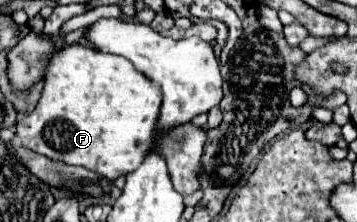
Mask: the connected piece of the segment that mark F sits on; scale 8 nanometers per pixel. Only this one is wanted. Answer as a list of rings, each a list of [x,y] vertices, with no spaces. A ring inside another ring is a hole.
[[[72,44],[54,52],[54,56],[50,58],[42,98],[38,100],[34,112],[16,124],[16,132],[20,144],[26,146],[28,150],[42,154],[50,160],[84,166],[92,172],[98,172],[108,182],[114,182],[116,178],[134,172],[134,168],[138,168],[138,164],[142,164],[142,160],[148,154],[162,152],[162,158],[168,164],[168,174],[172,178],[176,192],[188,196],[200,188],[198,176],[202,172],[200,158],[206,144],[206,128],[186,122],[170,128],[168,132],[160,132],[156,124],[160,104],[162,90],[158,88],[158,84],[142,76],[142,72],[138,72],[134,64],[130,64],[130,60],[114,54],[104,54],[100,50],[92,50],[80,44]]]

